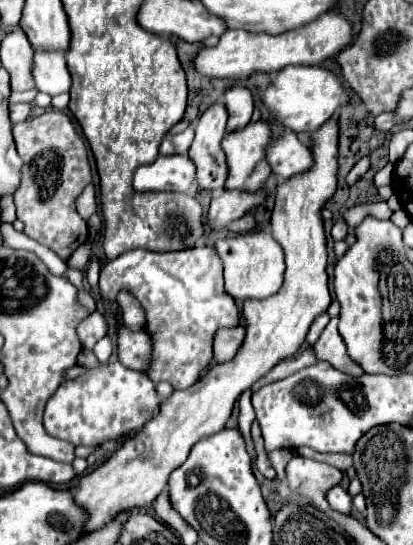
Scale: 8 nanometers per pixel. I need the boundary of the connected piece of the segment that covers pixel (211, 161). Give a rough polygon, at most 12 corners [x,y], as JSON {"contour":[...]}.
{"contour":[[227,108],[203,112],[187,154],[199,188],[225,190],[229,176],[221,150]]}

